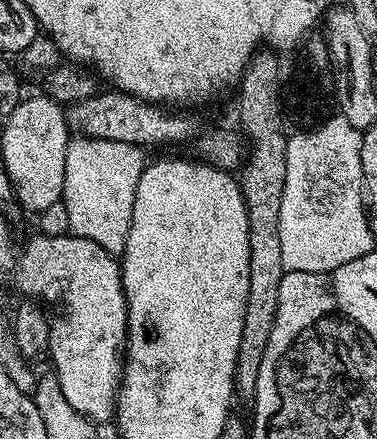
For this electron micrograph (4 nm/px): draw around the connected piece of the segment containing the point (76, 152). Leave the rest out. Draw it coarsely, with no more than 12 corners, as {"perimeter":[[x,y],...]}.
{"perimeter":[[75,136],[70,233],[121,255],[148,164],[137,145]]}

